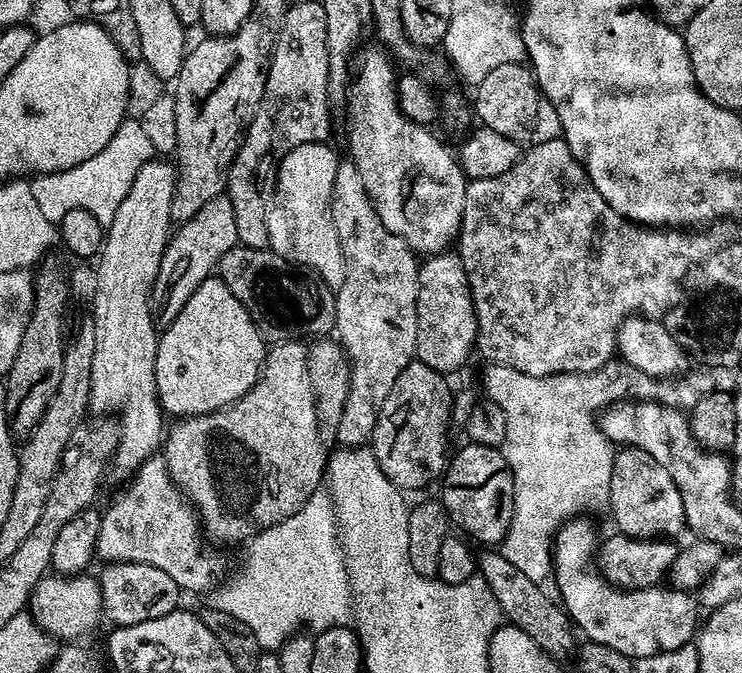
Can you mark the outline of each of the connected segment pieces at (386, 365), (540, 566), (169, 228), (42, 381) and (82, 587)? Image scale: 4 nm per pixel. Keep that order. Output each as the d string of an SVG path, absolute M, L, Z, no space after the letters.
M350 158L341 159L337 163L330 198L330 214L334 218L334 230L338 230L338 242L342 246L342 254L346 262L346 278L342 278L342 286L335 289L334 332L340 347L344 350L344 355L348 357L350 374L350 390L346 394L346 406L338 422L336 443L341 448L362 448L372 439L374 426L378 426L380 407L382 402L386 402L386 394L390 394L398 374L402 374L402 370L406 370L408 363L416 359L418 256L410 245L402 242L402 238L398 238L398 234L382 226L382 218L378 218L366 186L362 186L362 174L358 174L358 166L354 166Z
M613 358L593 372L563 372L553 376L522 374L510 366L489 363L484 372L484 388L487 399L498 402L506 414L506 438L502 451L514 478L514 514L510 518L510 530L506 530L498 550L526 578L537 582L551 577L554 572L552 549L557 530L569 517L592 514L599 504L608 499L610 474L617 449L606 433L600 429L598 416L609 404L634 400L655 400L657 404L669 404L671 408L690 410L702 395L701 389L668 388L669 381L657 378L634 366Z
M153 158L138 170L126 198L114 213L114 222L104 233L104 244L96 264L96 289L92 292L94 362L90 366L89 409L96 414L117 412L120 440L116 443L114 468L131 477L132 473L161 447L166 432L165 413L156 393L156 341L158 327L152 321L152 291L160 273L160 263L174 228L170 202L174 198L176 169Z
M45 255L39 265L40 273L34 276L36 285L36 305L32 308L26 334L22 334L22 346L14 358L14 366L8 371L2 390L6 394L6 414L8 431L13 437L26 438L38 426L58 382L62 379L62 358L64 357L65 337L60 337L60 315L68 300L68 268L60 256Z
M92 574L44 576L32 592L30 615L41 630L55 636L57 641L76 642L88 638L84 636L90 635L99 626L100 620L102 624L104 616L99 579Z

